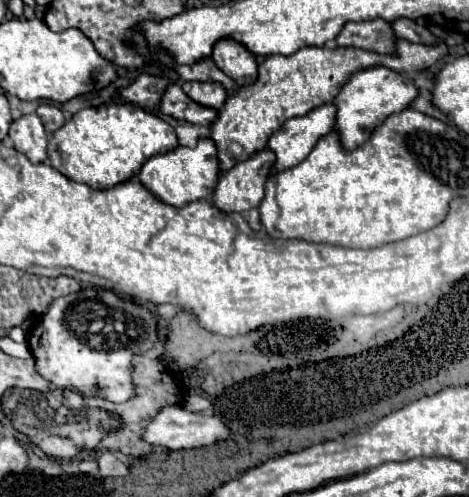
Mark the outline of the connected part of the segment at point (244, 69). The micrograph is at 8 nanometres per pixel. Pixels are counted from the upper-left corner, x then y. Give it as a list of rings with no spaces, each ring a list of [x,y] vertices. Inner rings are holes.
[[[230,39],[218,41],[212,51],[212,61],[220,71],[232,77],[238,87],[252,85],[258,77],[258,71],[256,71],[258,65],[254,55],[236,41],[230,41]]]

